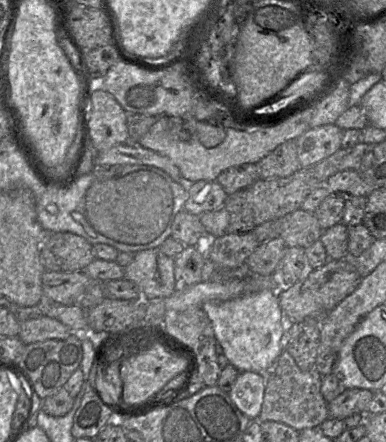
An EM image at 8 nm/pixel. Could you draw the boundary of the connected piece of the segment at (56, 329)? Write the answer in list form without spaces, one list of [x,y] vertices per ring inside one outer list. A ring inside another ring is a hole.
[[[40,316],[20,323],[18,337],[24,345],[45,340],[66,339],[71,330],[55,318]]]

